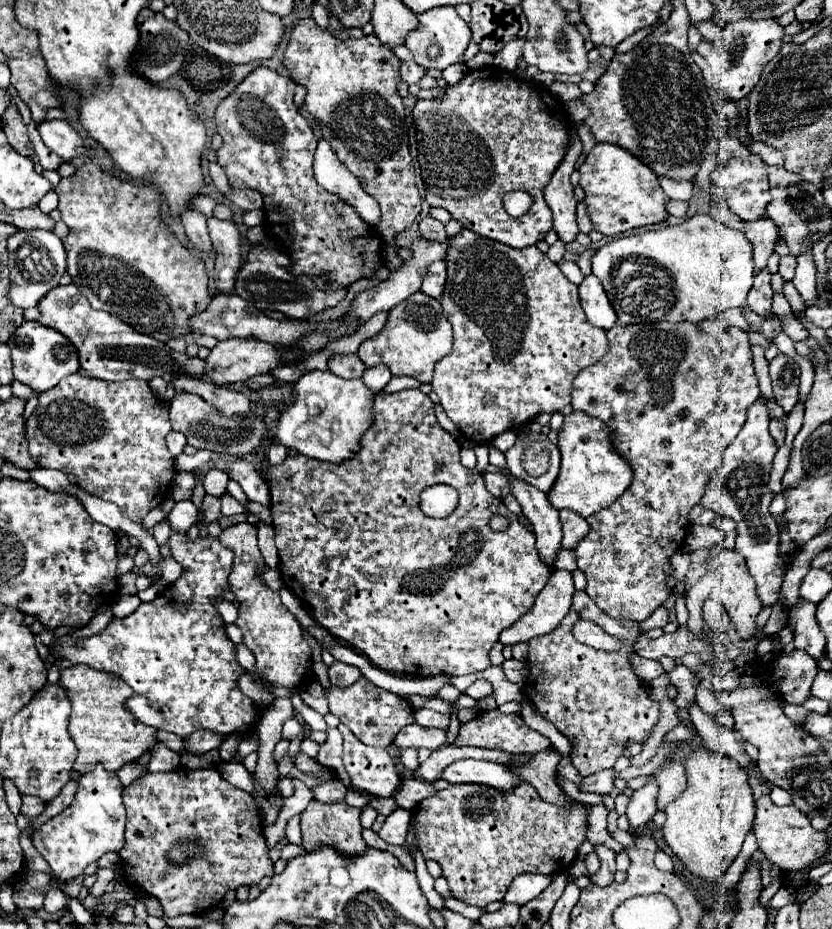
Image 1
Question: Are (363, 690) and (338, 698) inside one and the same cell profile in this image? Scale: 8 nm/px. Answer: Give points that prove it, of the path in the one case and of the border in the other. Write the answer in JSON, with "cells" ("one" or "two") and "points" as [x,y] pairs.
{"cells":"one","points":[[350,692]]}

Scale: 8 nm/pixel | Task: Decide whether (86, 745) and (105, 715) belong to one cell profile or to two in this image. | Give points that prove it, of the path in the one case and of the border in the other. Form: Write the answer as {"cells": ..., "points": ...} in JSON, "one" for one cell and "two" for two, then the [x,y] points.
{"cells":"one","points":[[96,727]]}

